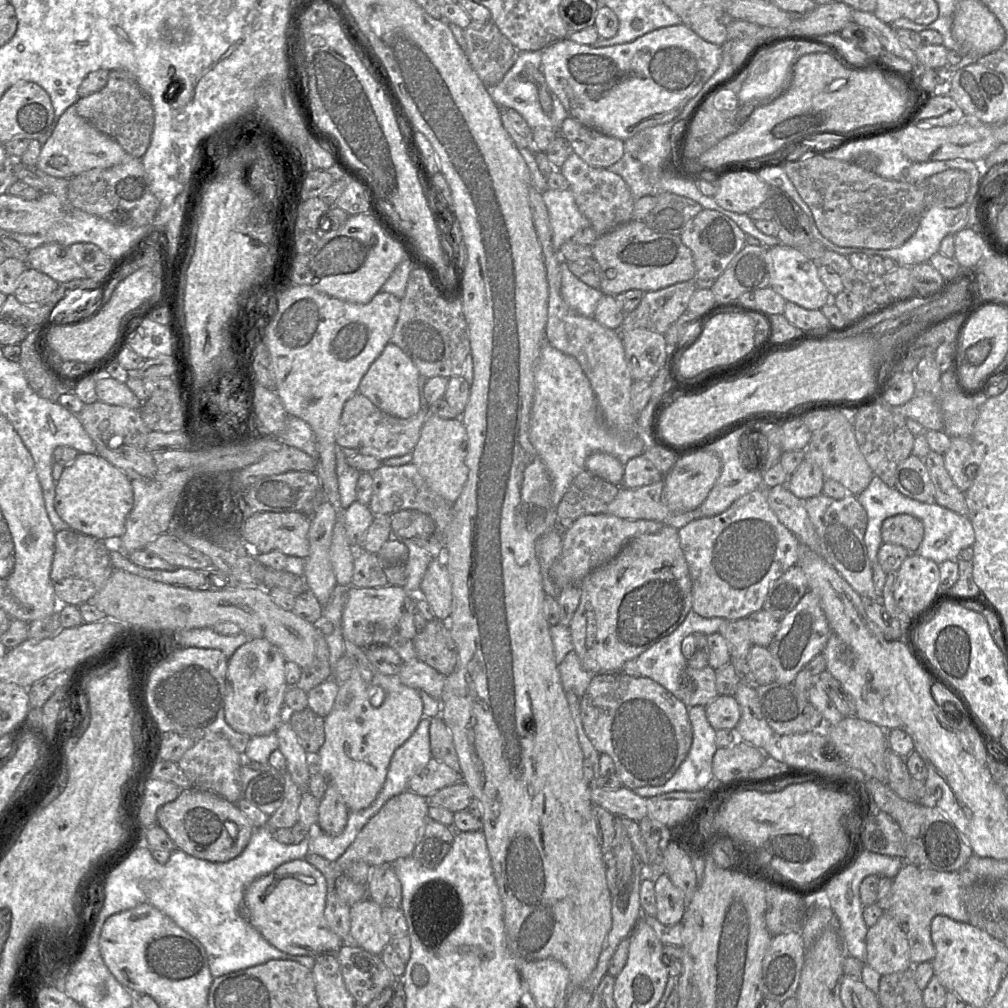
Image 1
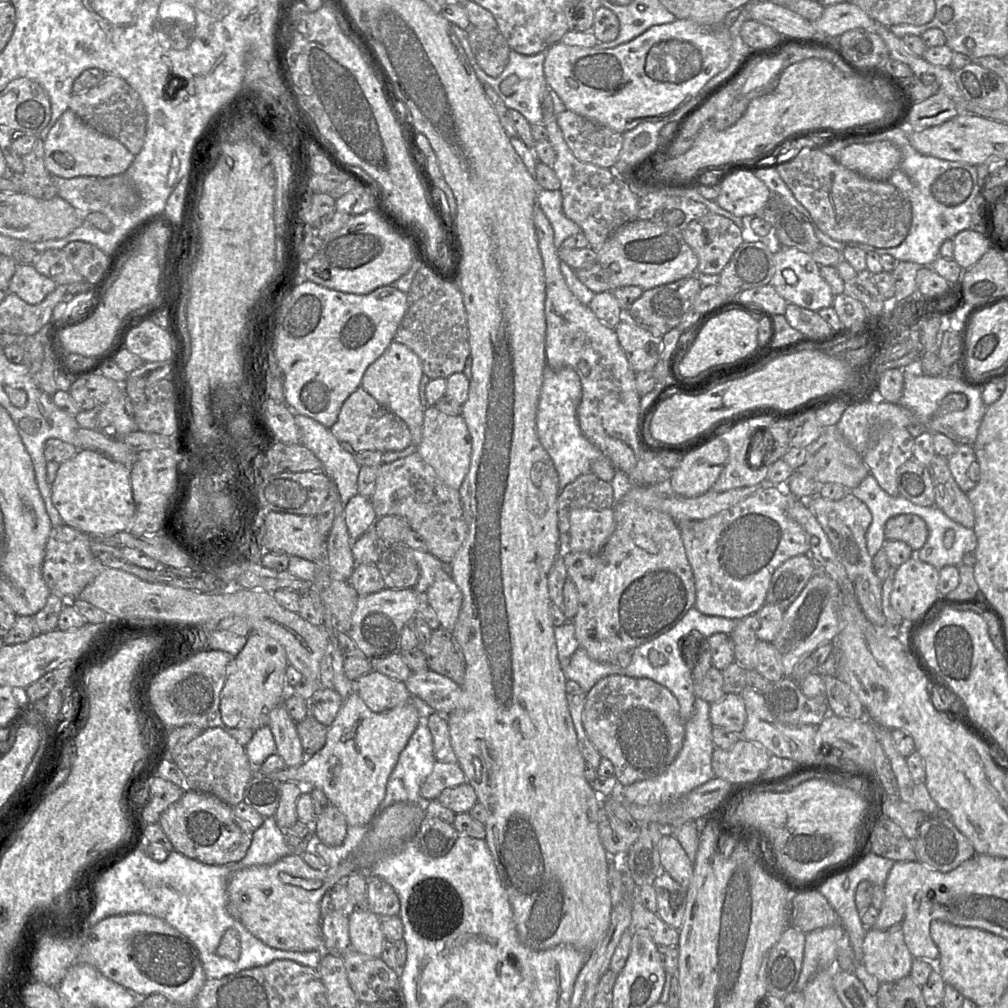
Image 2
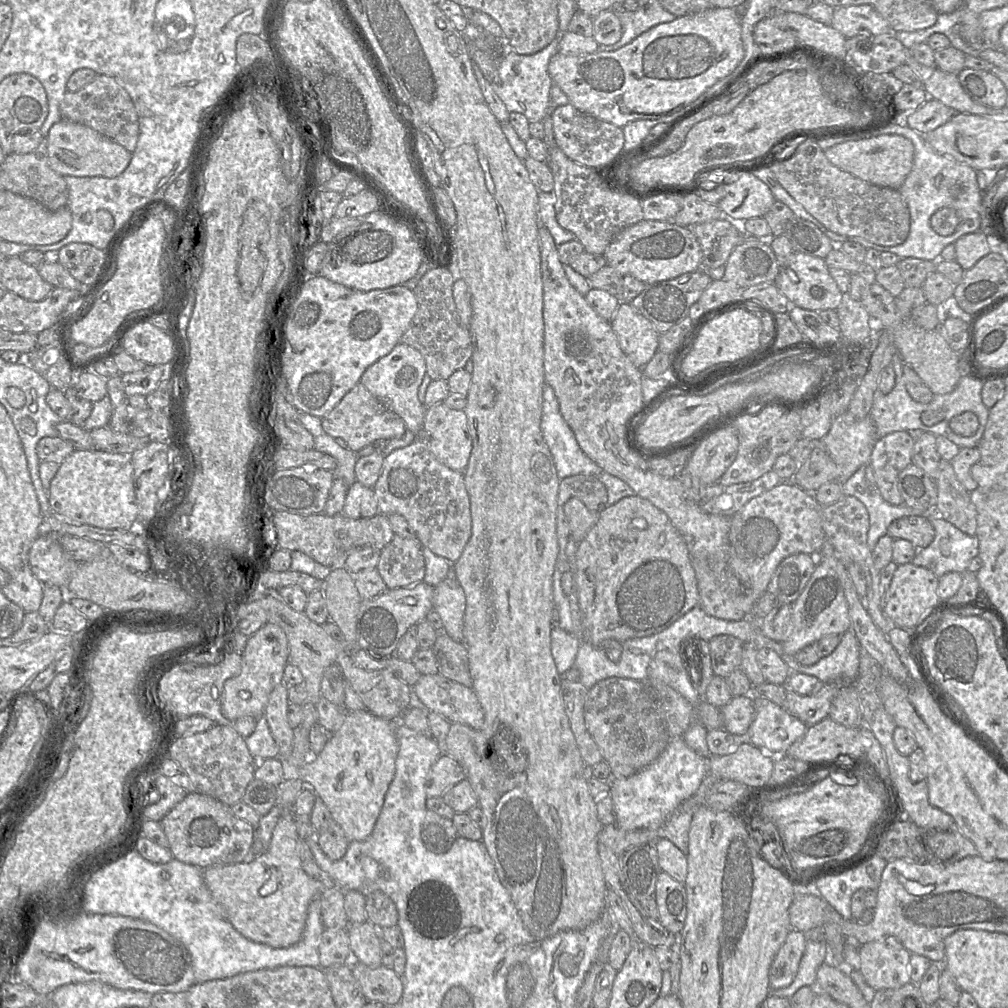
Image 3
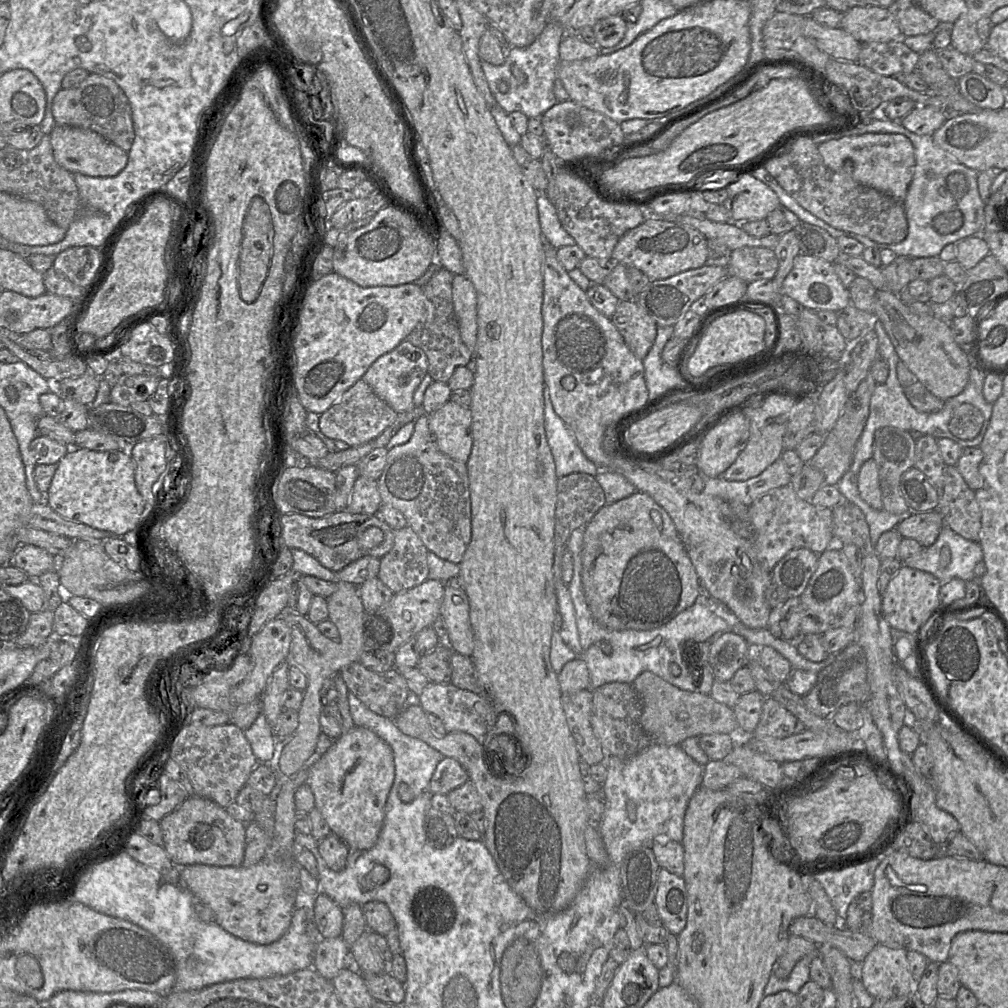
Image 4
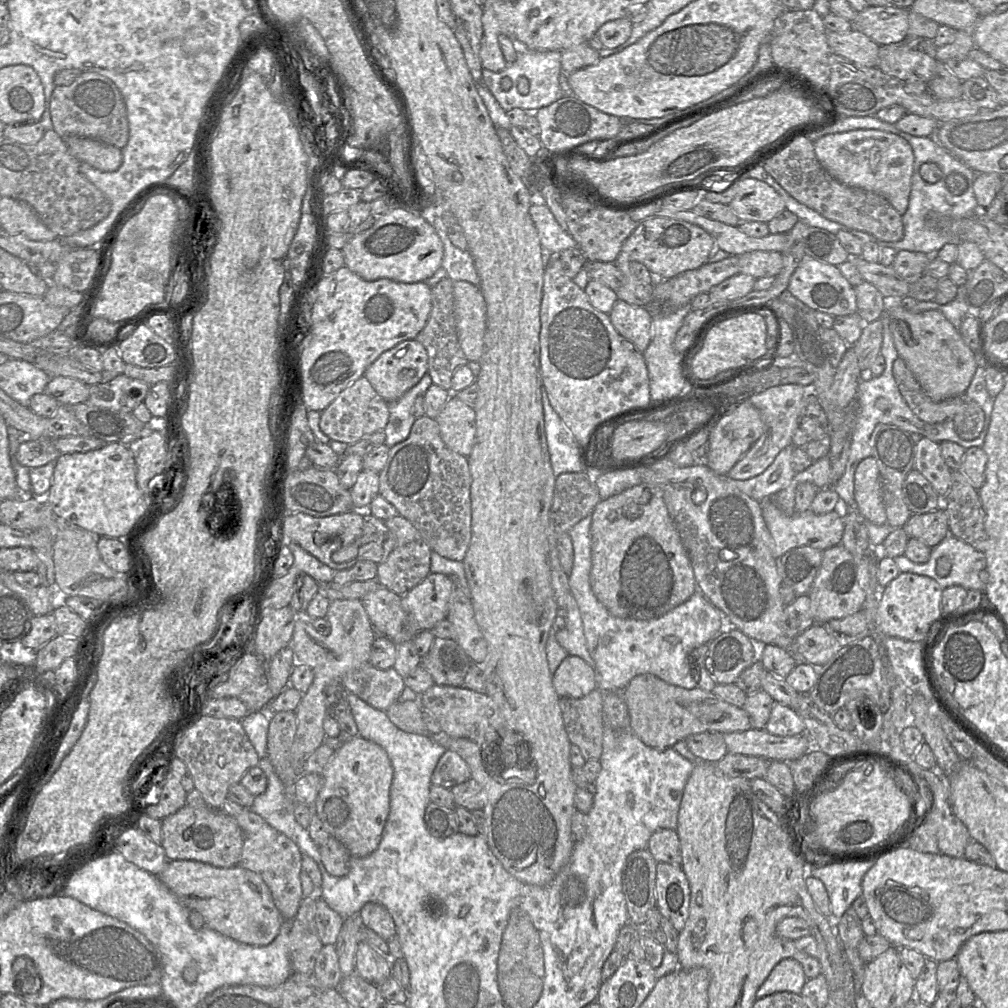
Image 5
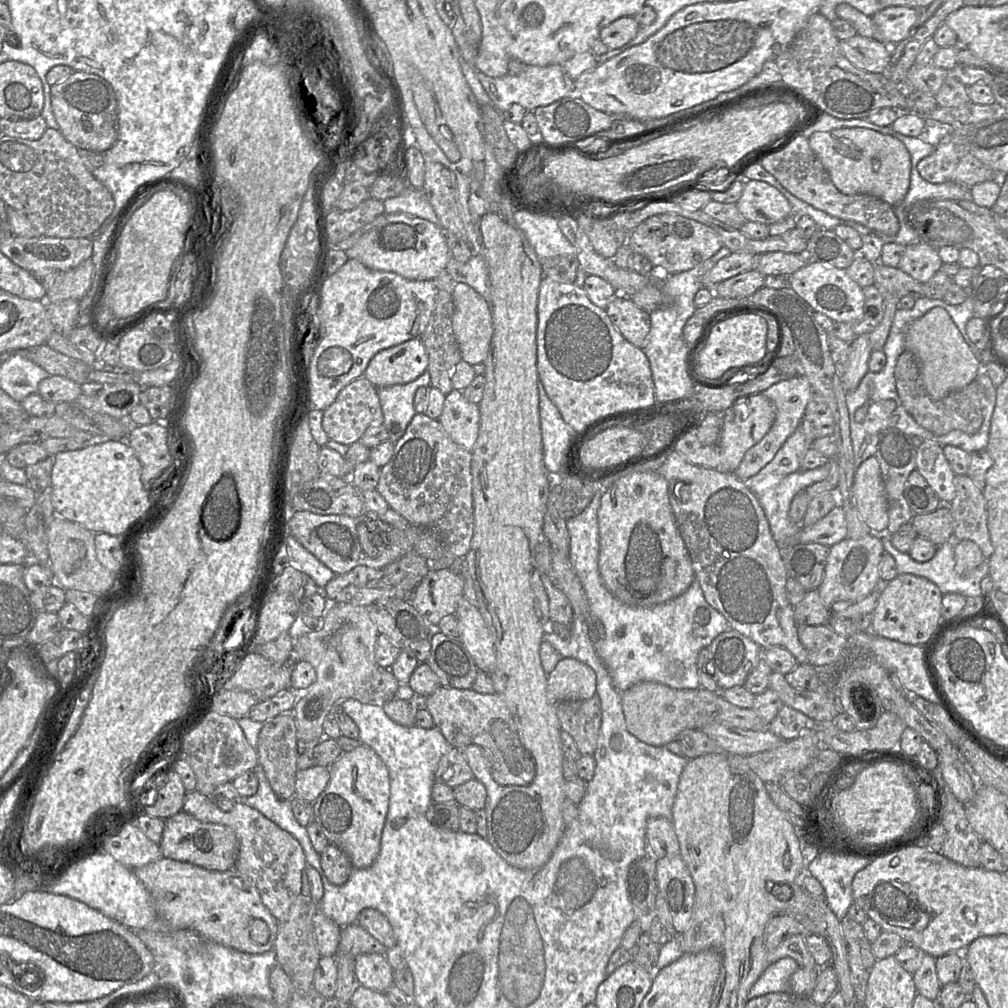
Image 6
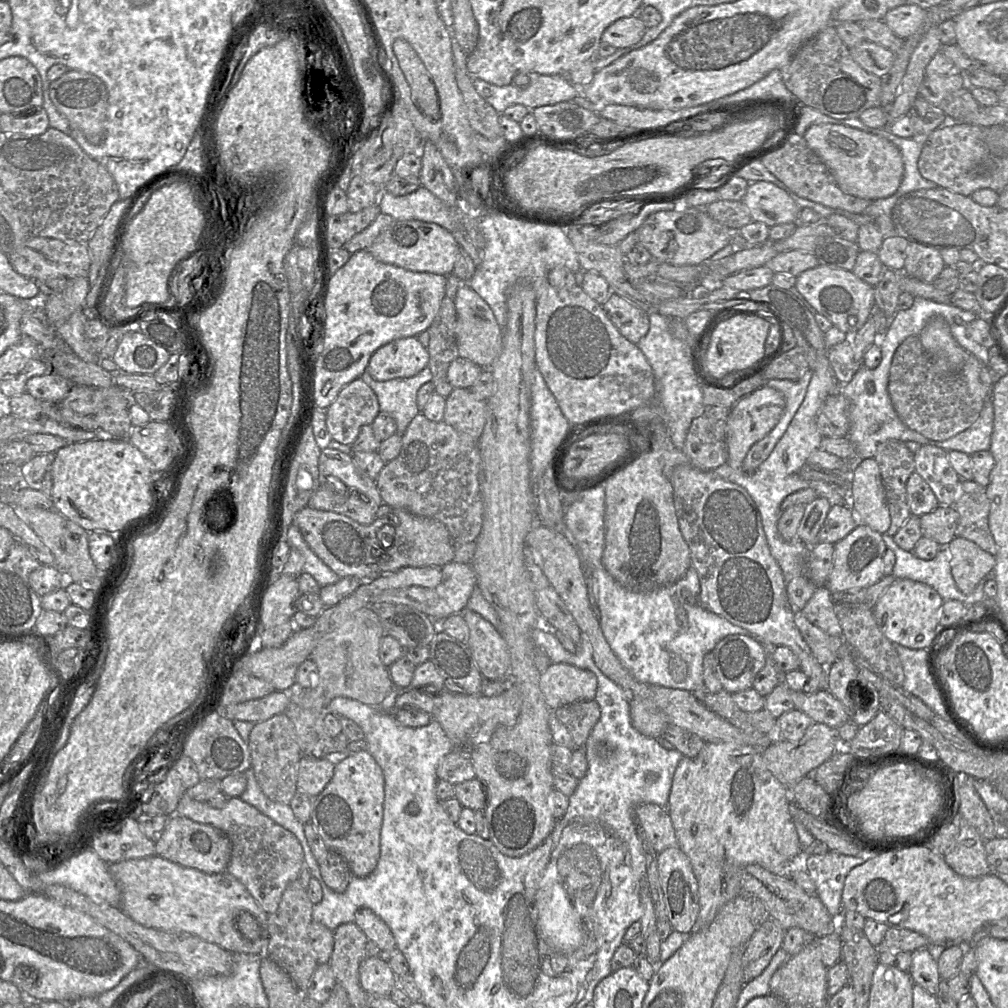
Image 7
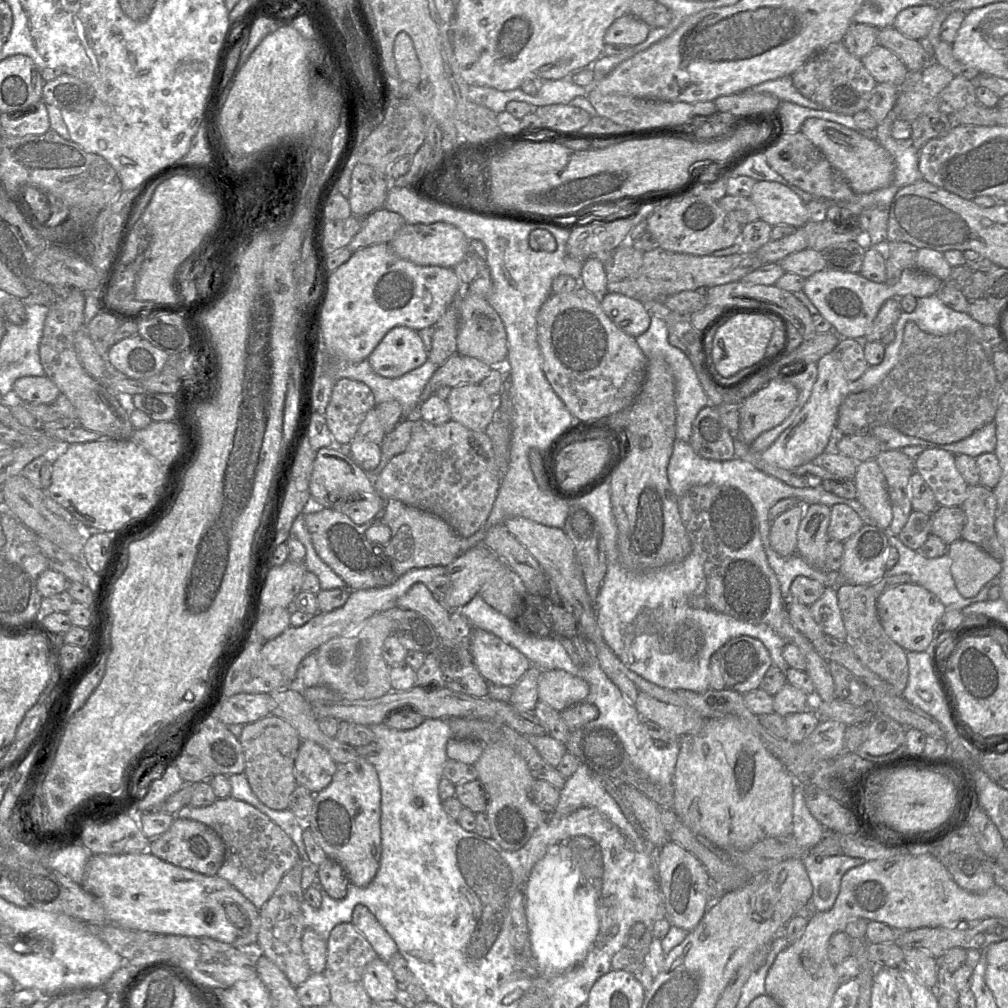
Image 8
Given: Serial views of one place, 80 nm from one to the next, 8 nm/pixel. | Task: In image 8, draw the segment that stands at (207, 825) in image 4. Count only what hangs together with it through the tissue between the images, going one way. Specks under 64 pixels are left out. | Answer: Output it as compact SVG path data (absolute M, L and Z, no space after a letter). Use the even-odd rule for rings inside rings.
M175 817L167 831L149 840L148 851L154 856L207 876L216 875L225 859L225 845L219 835L207 825L195 820Z

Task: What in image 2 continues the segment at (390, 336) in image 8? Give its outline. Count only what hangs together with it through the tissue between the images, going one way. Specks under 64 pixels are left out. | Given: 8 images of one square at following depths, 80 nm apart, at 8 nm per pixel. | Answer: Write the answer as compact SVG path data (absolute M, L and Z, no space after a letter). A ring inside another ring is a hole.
M392 341L384 353L367 367L361 380L361 387L367 393L406 423L414 445L419 445L422 440L425 408L420 402L419 387L423 374L418 356L406 345Z

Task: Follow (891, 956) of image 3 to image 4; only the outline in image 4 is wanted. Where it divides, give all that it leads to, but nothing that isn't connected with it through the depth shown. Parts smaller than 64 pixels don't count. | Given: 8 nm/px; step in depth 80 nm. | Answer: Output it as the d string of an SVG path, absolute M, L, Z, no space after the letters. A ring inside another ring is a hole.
M877 944L862 962L861 981L874 999L893 999L914 988L907 950Z

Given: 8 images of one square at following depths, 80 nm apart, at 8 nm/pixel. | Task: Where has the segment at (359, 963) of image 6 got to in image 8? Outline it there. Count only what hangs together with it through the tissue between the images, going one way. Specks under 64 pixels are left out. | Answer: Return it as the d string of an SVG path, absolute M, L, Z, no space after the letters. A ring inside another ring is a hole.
M378 957L365 967L363 985L373 1002L393 1002L400 986L389 962Z

